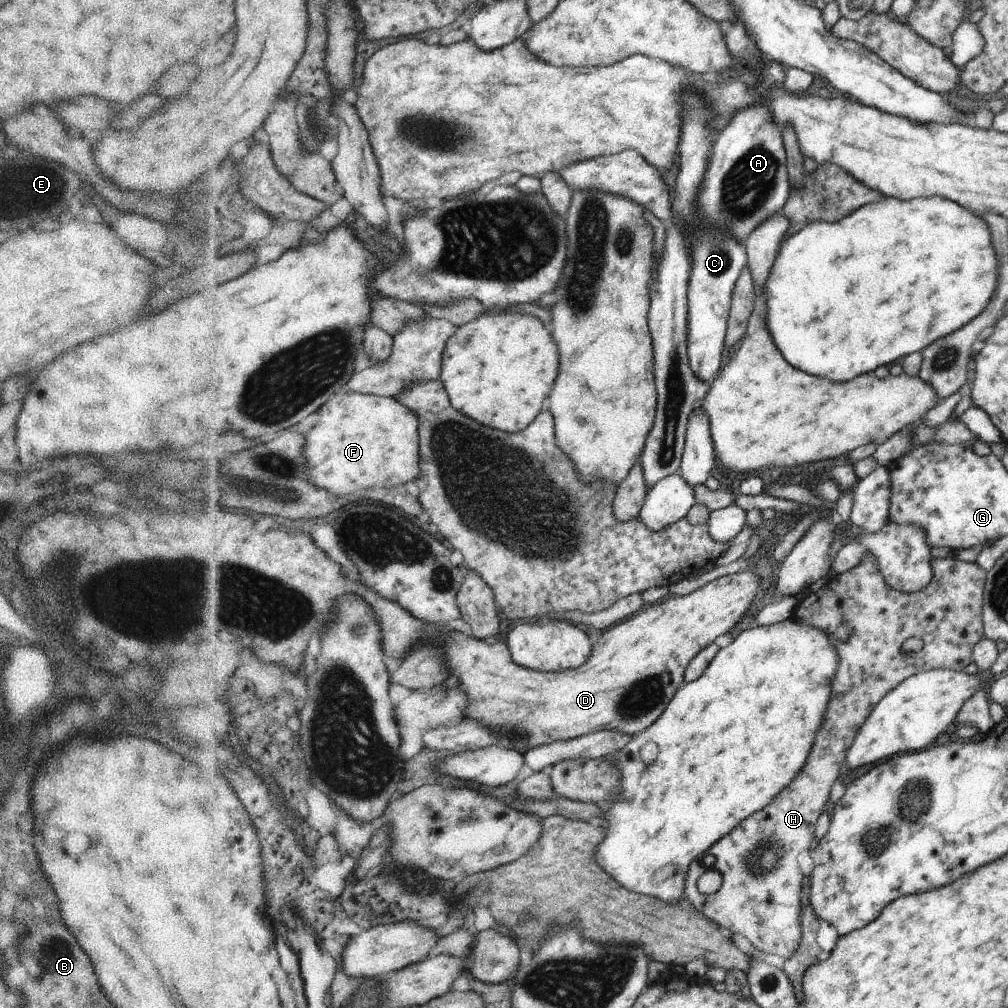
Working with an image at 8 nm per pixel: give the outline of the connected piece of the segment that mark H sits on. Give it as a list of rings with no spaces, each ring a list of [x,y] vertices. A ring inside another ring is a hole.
[[[941,553],[936,554],[932,562],[934,577],[927,588],[920,592],[903,593],[888,586],[880,574],[880,566],[876,566],[876,558],[866,554],[854,569],[826,579],[816,586],[816,590],[808,593],[793,612],[792,617],[799,622],[824,630],[824,634],[828,634],[828,638],[839,648],[841,665],[833,685],[834,702],[831,702],[832,710],[828,710],[827,724],[820,730],[811,758],[799,780],[788,786],[788,791],[776,797],[767,809],[752,814],[744,825],[712,845],[702,858],[692,861],[684,886],[686,900],[698,912],[702,912],[729,934],[742,934],[760,951],[789,959],[800,944],[800,892],[804,890],[804,882],[808,882],[808,875],[816,868],[815,858],[812,858],[816,826],[820,826],[820,814],[831,809],[829,798],[832,798],[832,790],[836,790],[836,782],[840,782],[846,774],[844,766],[848,766],[848,750],[851,749],[859,728],[867,724],[872,710],[879,702],[908,677],[938,667],[964,670],[972,662],[975,646],[984,638],[982,592],[986,571],[976,563],[965,562],[958,557],[945,557]],[[910,638],[923,640],[922,650],[906,652],[904,642]],[[708,870],[716,870],[723,878],[720,888],[712,894],[704,894],[704,886],[700,886]]]

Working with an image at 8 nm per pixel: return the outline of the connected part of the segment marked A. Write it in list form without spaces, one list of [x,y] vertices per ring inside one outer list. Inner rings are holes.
[[[764,104],[736,112],[720,133],[720,146],[712,154],[704,192],[700,194],[700,220],[726,223],[738,242],[745,242],[764,220],[782,212],[790,185],[786,156],[782,146],[782,129],[772,122],[772,114]]]

